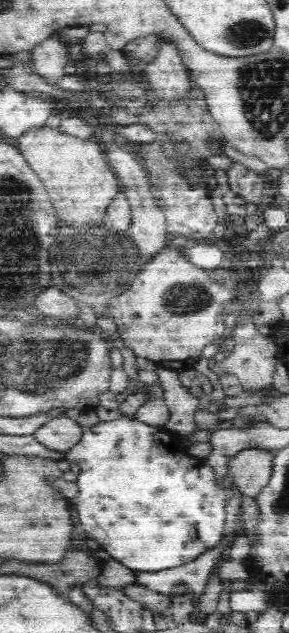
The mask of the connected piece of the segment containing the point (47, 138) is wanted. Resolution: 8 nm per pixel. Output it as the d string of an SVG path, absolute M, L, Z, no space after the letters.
M44 124L22 132L16 142L30 168L40 176L56 218L76 227L105 222L104 210L121 187L98 142Z

